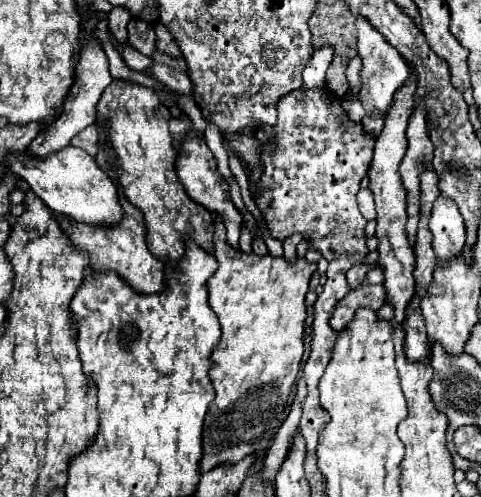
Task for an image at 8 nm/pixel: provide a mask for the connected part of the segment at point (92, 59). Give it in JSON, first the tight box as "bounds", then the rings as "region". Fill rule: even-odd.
{"bounds":[28,35,112,157],"region":[[[92,35],[92,43],[88,43],[88,47],[84,47],[82,51],[82,57],[78,61],[78,67],[76,67],[76,83],[72,87],[72,95],[66,99],[64,103],[64,111],[62,115],[46,127],[46,131],[42,131],[28,147],[28,153],[32,157],[46,157],[48,153],[54,153],[54,151],[60,151],[62,147],[66,147],[70,143],[70,139],[80,133],[82,129],[86,129],[88,125],[92,125],[96,121],[96,103],[102,95],[102,91],[112,83],[112,77],[110,77],[110,71],[108,71],[108,59],[106,59],[106,53],[100,45],[100,41]]]}

